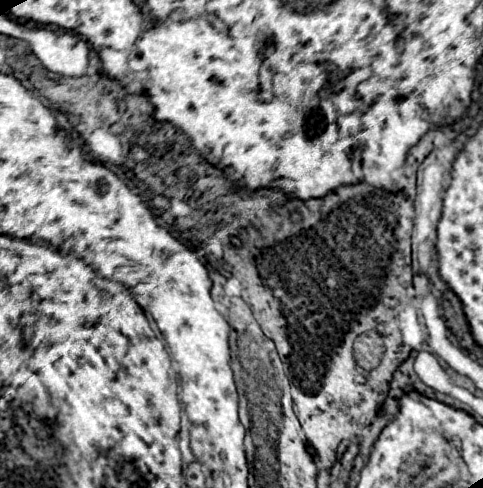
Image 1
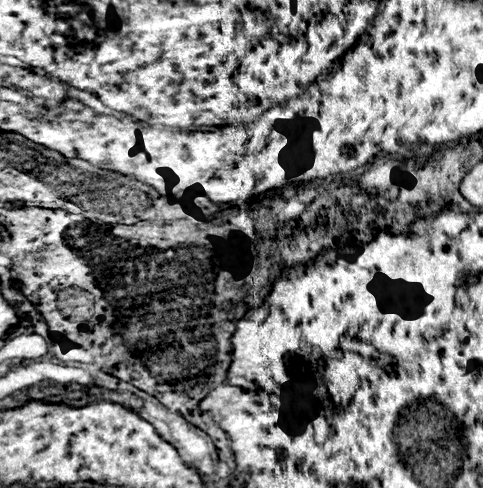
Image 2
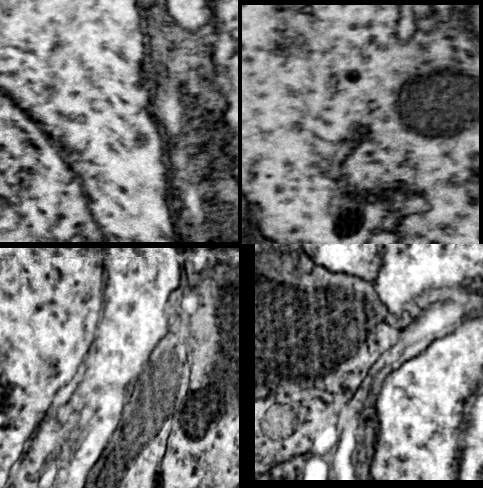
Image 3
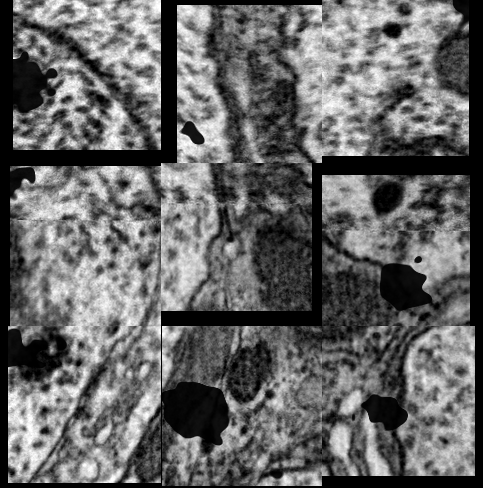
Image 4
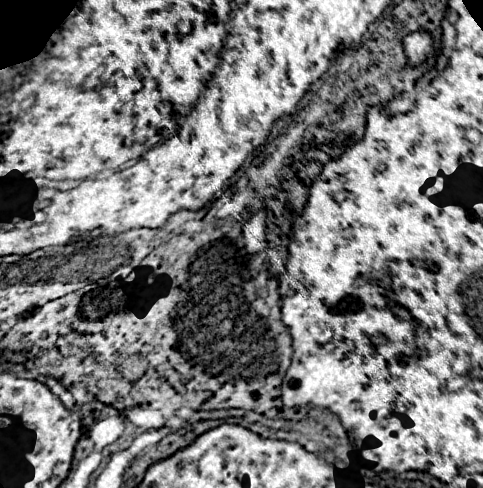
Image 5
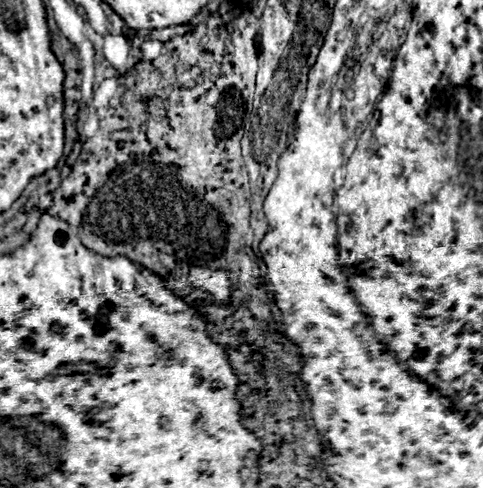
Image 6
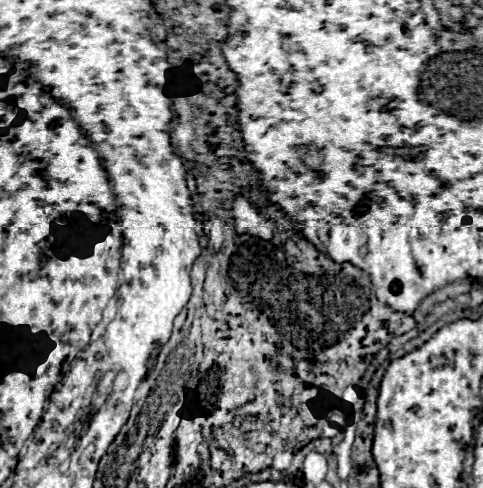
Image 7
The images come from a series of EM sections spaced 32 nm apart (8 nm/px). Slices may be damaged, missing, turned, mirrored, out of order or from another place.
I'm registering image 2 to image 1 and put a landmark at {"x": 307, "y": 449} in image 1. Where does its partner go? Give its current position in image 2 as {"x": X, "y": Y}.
{"x": 19, "y": 201}

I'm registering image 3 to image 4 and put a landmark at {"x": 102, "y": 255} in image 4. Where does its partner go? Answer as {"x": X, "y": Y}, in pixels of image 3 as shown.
{"x": 41, "y": 292}

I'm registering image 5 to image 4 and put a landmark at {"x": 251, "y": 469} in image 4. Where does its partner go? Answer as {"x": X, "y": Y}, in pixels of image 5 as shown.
{"x": 33, "y": 365}

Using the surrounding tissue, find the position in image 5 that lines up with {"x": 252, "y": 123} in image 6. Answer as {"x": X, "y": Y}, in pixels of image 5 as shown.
{"x": 99, "y": 277}

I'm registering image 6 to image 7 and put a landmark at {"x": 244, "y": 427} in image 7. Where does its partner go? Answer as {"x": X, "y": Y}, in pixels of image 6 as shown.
{"x": 192, "y": 78}

